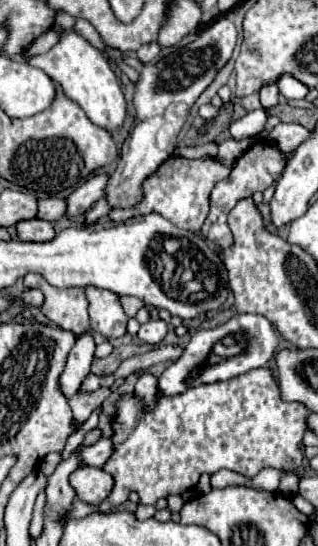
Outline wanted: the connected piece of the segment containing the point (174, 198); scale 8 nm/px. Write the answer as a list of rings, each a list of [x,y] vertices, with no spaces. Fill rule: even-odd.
[[[169,157],[151,177],[143,183],[143,201],[131,209],[111,209],[111,221],[127,221],[137,215],[159,213],[169,219],[175,227],[183,227],[187,231],[197,233],[209,213],[209,193],[221,179],[227,179],[231,173],[219,159],[185,159],[185,157]]]

